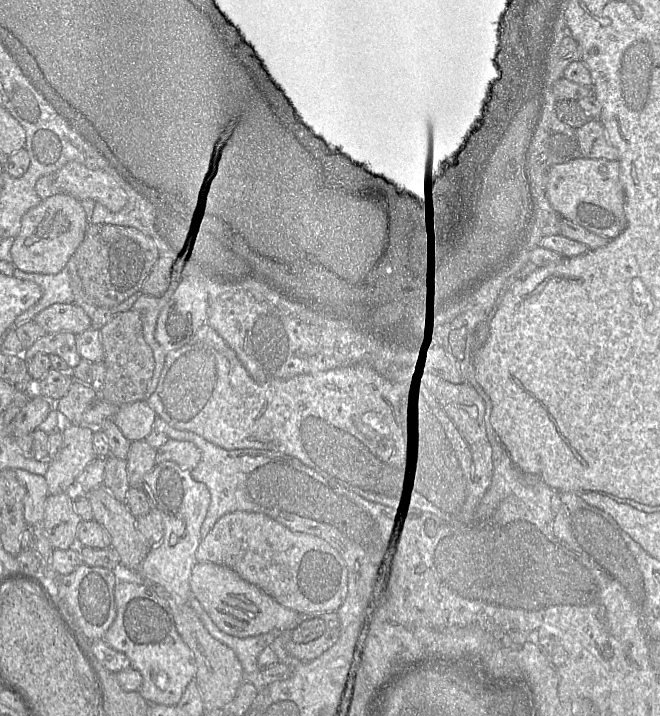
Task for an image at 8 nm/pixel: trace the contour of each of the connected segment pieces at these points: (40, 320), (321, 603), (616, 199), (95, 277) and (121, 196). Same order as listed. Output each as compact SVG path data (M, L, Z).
M55 303L33 319L46 333L71 332L80 334L91 328L91 318L75 303Z
M235 511L220 517L207 536L202 538L196 551L196 559L198 562L214 563L232 569L282 606L298 613L337 611L347 595L346 564L328 542L313 535L292 532L259 512Z
M579 158L555 165L549 171L547 196L562 218L596 235L613 240L626 228L625 193L618 161Z
M89 224L74 256L85 300L95 307L111 308L142 290L144 281L159 257L159 250L151 237L136 228Z
M72 161L52 175L58 191L79 201L91 199L110 211L119 211L126 202L124 190L104 171L91 170L82 163Z

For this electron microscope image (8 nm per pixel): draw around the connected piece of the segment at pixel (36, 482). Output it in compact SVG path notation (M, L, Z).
M22 469L14 471L26 489L24 519L27 526L42 526L46 500L50 495L45 477Z

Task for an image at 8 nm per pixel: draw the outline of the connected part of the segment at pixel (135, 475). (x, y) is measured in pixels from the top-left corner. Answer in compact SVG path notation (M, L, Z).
M145 440L132 441L127 457L127 474L130 487L141 487L143 477L156 465L156 449Z

